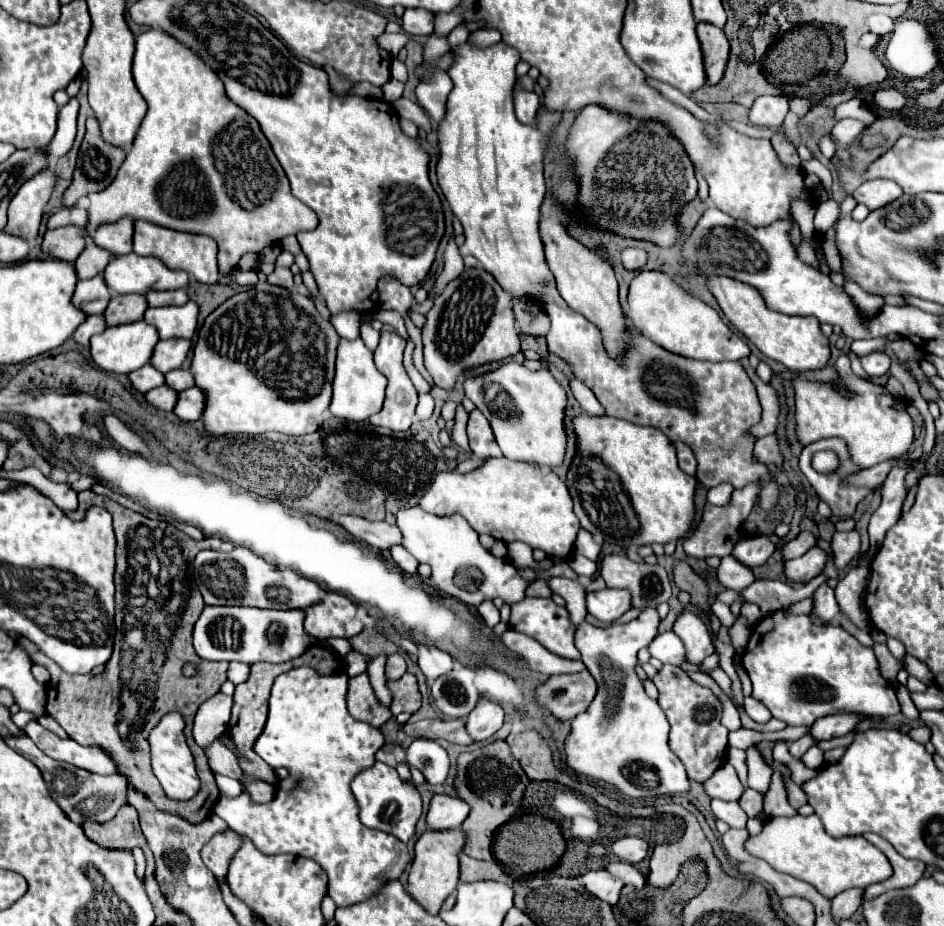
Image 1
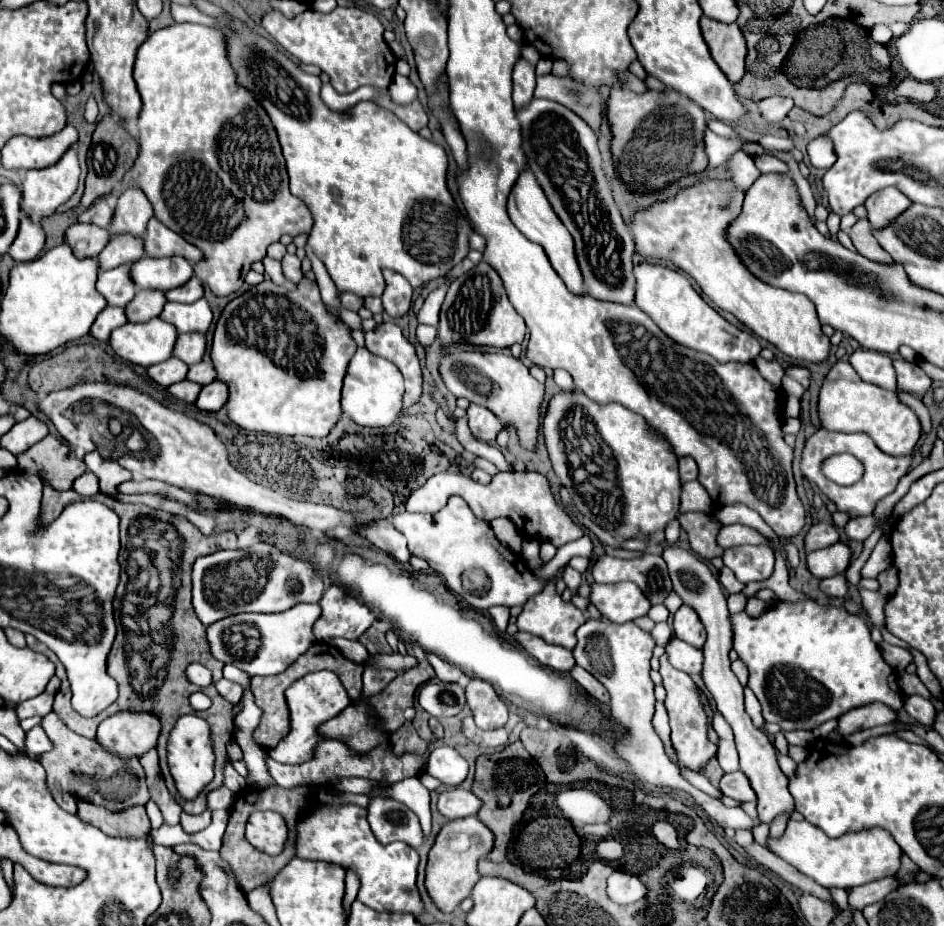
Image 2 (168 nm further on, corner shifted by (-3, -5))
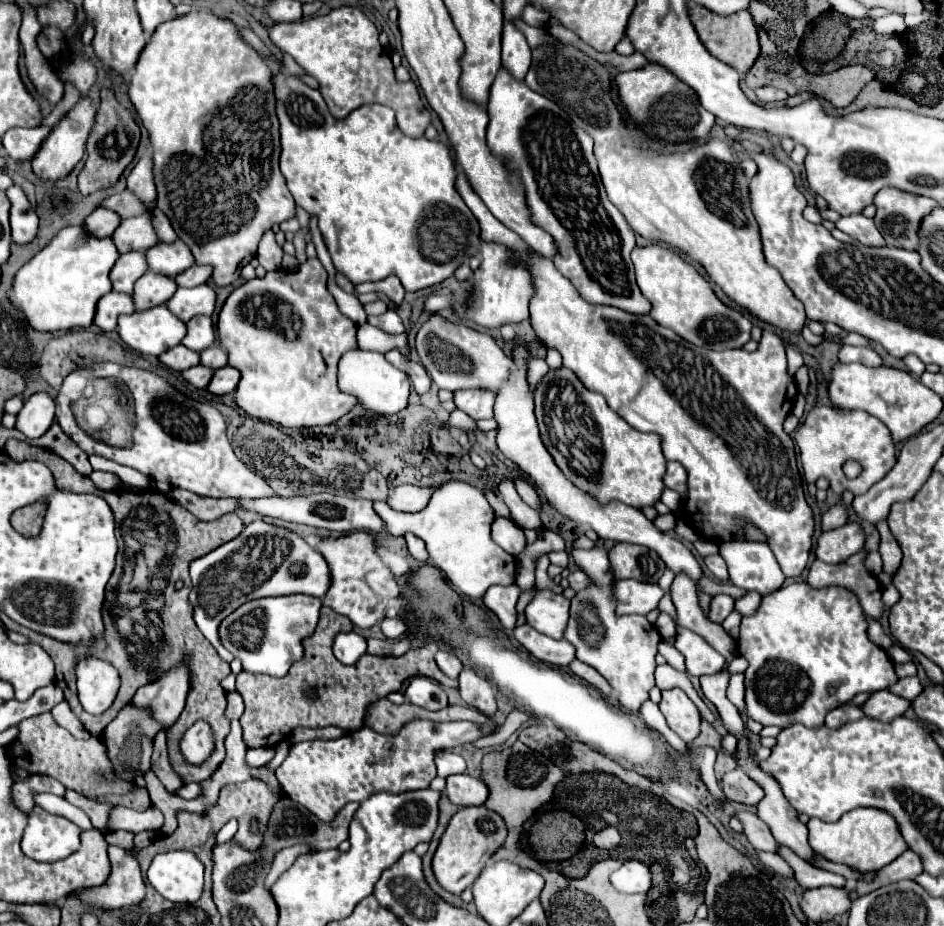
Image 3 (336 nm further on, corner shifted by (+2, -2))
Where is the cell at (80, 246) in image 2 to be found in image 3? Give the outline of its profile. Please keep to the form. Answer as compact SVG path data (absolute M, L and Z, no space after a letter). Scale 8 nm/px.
M96 208L84 222L86 230L90 234L94 234L96 238L106 238L106 236L112 236L114 230L118 228L118 224L122 222L122 218L114 212L114 210L108 210L108 208Z

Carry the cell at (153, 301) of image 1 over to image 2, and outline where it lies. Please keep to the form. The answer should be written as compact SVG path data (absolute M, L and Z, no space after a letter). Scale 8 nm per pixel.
M189 279L185 285L177 287L177 289L171 289L165 293L167 301L177 301L177 303L193 303L197 299L203 297L203 287L201 287L201 281L199 279Z

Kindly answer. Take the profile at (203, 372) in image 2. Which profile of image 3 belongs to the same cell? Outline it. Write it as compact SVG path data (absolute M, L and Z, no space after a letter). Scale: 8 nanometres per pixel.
M214 344L214 346L206 348L206 350L202 350L202 364L218 370L218 368L228 364L228 352L222 350L222 346Z

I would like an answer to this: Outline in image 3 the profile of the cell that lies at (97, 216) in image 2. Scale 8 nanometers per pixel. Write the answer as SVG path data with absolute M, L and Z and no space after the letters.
M124 190L122 194L114 194L108 200L102 202L102 206L114 210L120 214L120 218L130 218L130 216L140 216L148 210L148 204L140 202L136 194L132 194L130 190Z

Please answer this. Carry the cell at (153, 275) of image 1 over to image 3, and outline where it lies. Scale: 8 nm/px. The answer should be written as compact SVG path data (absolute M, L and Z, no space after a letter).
M176 238L170 244L158 242L150 250L146 250L146 260L150 262L152 272L160 272L172 278L194 264L194 256L190 248L180 238Z

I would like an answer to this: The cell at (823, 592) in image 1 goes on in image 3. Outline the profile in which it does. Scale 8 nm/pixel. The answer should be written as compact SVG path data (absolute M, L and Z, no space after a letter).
M858 552L838 564L826 564L822 560L814 560L808 572L808 584L816 588L824 588L832 584L850 588L852 592L858 594L866 614L872 620L878 620L884 612L882 586L864 566L864 560L866 560L866 552Z

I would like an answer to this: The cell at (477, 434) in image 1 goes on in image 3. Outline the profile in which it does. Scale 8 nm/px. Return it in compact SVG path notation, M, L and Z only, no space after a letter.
M468 388L468 390L456 390L454 392L454 404L464 410L474 420L480 418L492 418L492 406L494 406L494 392L482 390L482 388Z

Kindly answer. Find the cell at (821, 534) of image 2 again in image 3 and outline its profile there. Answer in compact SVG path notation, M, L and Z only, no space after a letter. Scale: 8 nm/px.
M836 504L822 516L822 530L828 532L838 526L844 526L846 522L848 522L848 508L844 504Z

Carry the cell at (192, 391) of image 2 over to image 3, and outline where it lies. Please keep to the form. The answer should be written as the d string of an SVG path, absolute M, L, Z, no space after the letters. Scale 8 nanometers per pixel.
M198 364L198 366L192 366L192 368L184 370L184 372L182 372L182 376L184 376L190 384L194 384L196 388L204 388L204 386L208 386L208 382L212 380L214 370L212 370L212 368L208 368L208 366Z

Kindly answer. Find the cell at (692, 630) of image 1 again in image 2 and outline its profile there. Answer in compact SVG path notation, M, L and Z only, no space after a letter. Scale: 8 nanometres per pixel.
M681 605L677 613L673 615L673 627L675 627L675 637L681 641L687 641L693 647L703 647L705 643L705 627L699 621L697 613L691 611L687 605Z

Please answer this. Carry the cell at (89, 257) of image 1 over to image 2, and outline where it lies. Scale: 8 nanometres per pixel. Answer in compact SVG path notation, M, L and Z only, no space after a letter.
M111 237L111 241L105 245L105 249L97 255L99 271L115 269L119 265L133 263L143 257L143 239L137 237Z

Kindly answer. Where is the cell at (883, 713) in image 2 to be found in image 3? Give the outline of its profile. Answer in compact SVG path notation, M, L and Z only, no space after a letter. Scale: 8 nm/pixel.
M880 690L868 698L868 702L864 704L864 714L878 720L892 720L894 716L902 716L908 708L910 708L908 700L888 690Z

